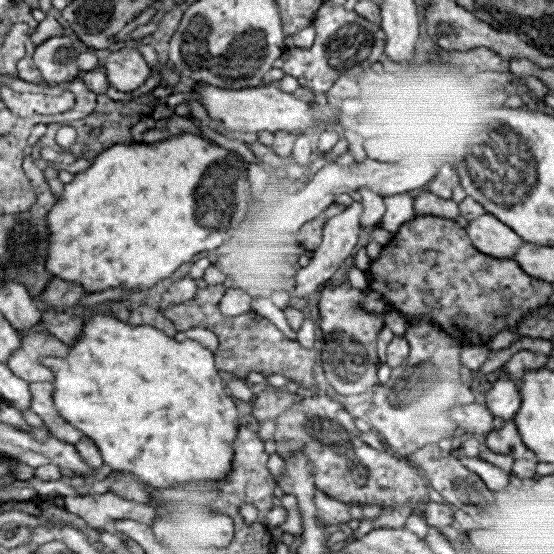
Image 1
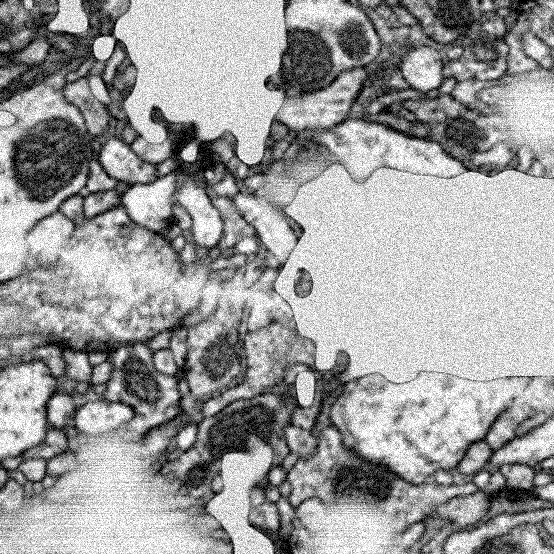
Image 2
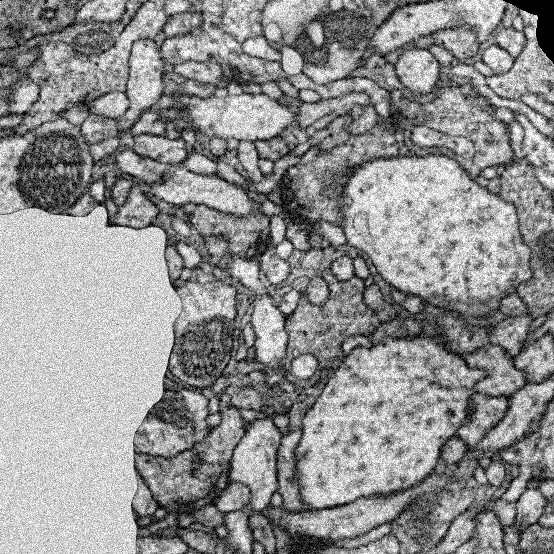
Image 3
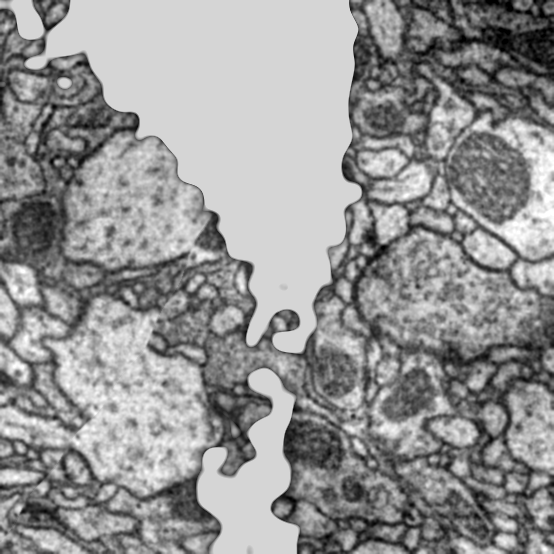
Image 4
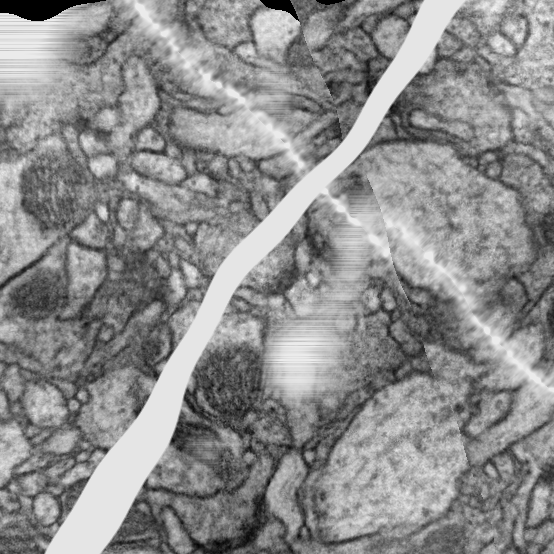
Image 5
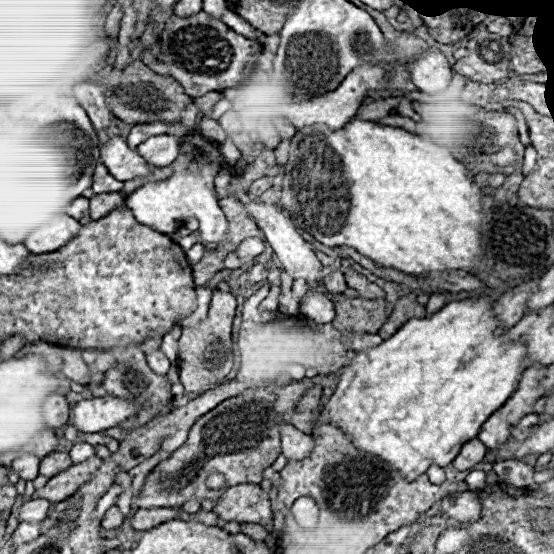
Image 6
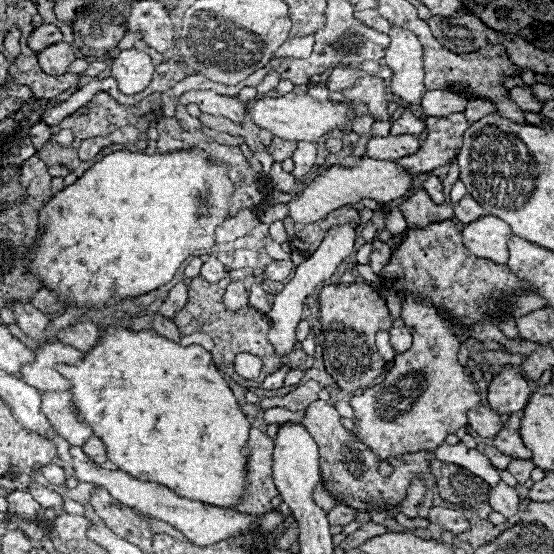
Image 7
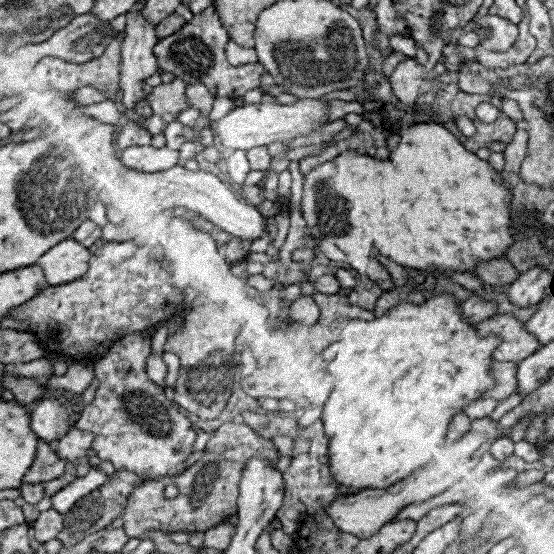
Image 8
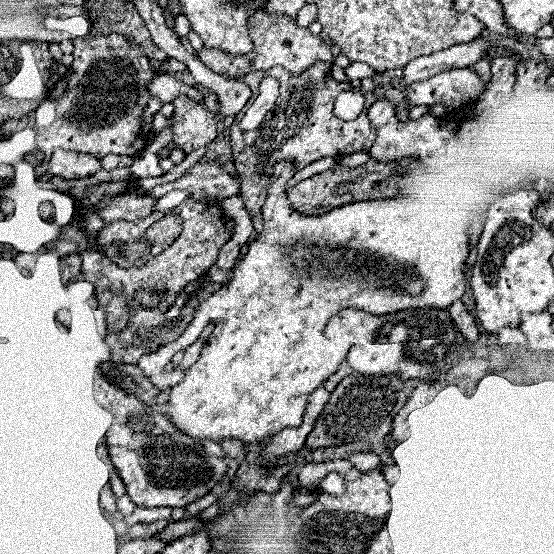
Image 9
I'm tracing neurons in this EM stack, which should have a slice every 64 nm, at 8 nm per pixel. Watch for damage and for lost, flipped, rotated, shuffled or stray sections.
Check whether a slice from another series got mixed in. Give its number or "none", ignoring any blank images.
9

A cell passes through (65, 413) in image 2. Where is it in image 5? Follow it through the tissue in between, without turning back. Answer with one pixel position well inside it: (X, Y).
(43, 404)

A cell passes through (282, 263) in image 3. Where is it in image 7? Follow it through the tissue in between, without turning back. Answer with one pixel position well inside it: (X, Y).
(278, 271)

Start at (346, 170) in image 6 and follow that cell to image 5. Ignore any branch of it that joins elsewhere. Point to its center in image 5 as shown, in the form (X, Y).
(454, 230)

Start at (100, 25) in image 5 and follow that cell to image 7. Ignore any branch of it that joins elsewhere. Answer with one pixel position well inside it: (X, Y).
(437, 0)

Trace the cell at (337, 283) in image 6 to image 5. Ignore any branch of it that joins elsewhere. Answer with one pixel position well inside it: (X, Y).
(372, 298)

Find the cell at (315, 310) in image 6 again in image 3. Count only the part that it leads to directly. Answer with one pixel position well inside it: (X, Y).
(317, 291)

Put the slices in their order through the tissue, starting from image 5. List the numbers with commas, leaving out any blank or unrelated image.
5, 3, 7, 8, 1, 4, 2, 6

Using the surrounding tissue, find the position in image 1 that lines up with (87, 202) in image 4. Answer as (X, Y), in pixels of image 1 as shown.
(78, 217)

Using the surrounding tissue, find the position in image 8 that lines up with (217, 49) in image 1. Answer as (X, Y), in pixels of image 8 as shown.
(323, 60)

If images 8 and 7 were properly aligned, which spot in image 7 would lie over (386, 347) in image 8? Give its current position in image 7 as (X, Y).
(165, 371)

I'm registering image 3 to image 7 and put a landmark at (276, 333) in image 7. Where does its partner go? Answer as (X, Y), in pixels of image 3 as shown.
(277, 333)

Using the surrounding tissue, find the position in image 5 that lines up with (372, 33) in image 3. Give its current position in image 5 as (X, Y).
(352, 3)

